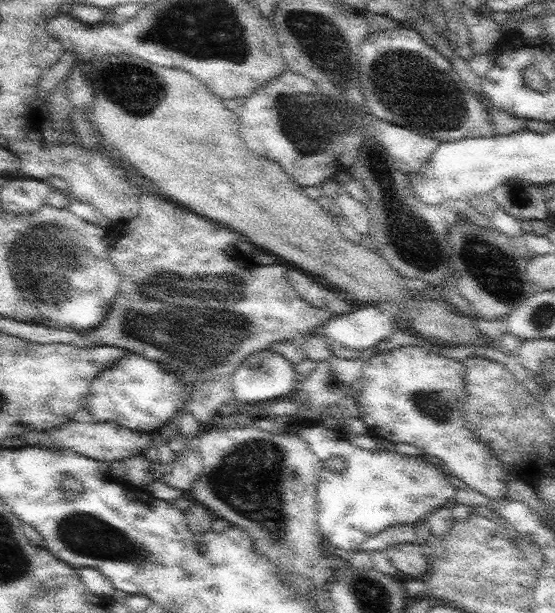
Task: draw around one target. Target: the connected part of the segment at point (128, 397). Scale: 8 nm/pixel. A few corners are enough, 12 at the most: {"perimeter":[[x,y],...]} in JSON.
{"perimeter":[[126,351],[92,379],[93,422],[152,435],[194,382]]}

